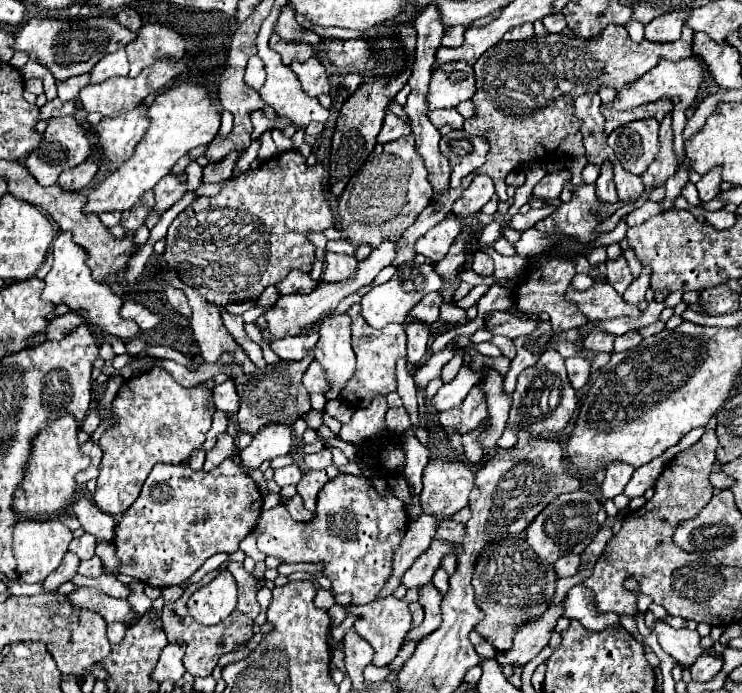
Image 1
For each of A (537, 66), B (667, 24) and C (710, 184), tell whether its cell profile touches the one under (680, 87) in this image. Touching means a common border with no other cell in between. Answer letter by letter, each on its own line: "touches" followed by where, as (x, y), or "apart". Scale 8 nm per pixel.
A: touches (653, 67)
B: apart
C: apart

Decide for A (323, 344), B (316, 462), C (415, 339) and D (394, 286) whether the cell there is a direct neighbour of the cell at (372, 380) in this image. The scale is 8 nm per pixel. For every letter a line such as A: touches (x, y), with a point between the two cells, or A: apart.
A: touches (353, 351)
B: apart
C: touches (406, 340)
D: touches (371, 325)

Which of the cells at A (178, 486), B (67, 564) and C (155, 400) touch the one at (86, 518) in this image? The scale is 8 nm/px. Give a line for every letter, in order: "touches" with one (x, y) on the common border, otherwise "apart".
A: touches (115, 531)
B: apart
C: touches (101, 510)

